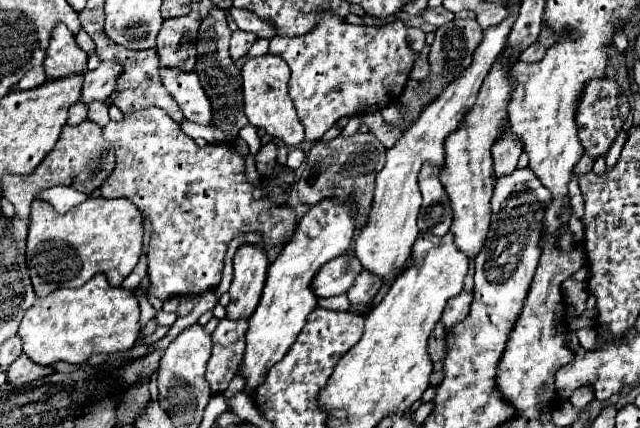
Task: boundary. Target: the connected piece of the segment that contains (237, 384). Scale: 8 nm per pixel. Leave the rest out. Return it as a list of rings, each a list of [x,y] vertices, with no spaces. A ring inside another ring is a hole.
[[[237,373],[230,382],[226,391],[223,392],[223,395],[227,401],[227,411],[232,412],[232,408],[228,400],[237,392],[244,391],[244,389],[245,379],[242,377],[242,375],[240,375],[240,373]]]

